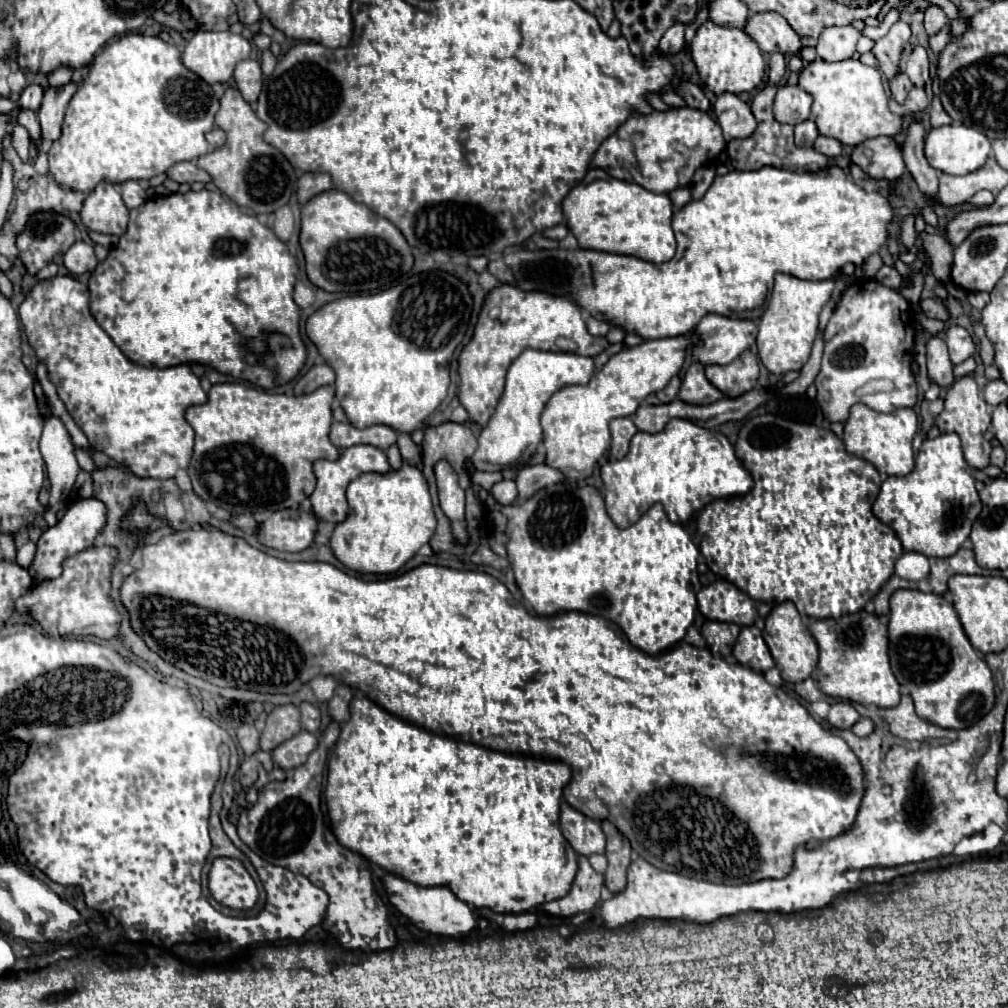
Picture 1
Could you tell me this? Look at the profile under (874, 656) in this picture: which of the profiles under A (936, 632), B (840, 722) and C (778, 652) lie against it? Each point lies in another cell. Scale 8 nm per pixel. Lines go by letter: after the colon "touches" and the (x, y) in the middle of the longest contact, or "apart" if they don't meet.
A: touches (889, 660)
B: touches (847, 700)
C: touches (810, 633)

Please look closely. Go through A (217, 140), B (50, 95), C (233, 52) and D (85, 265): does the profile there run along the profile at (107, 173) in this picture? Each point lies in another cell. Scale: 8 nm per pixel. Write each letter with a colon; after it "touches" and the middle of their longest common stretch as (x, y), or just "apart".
A: touches (206, 139)
B: touches (64, 116)
C: touches (191, 69)
D: apart

